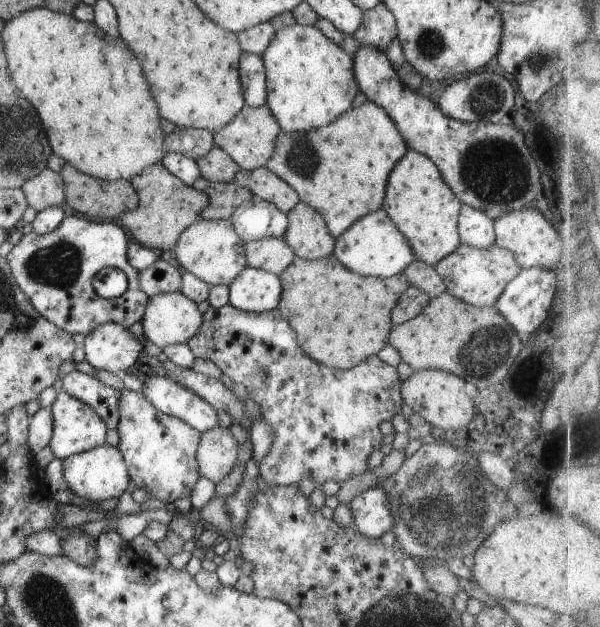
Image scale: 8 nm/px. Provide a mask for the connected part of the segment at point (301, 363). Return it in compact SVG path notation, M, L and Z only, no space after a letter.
M229 304L221 306L220 308L210 307L208 311L203 314L199 331L193 334L185 343L190 347L190 350L192 350L196 357L211 360L226 376L231 378L232 382L241 382L247 388L249 396L260 405L262 417L264 417L265 421L273 428L273 435L275 436L271 450L261 461L259 466L259 474L262 475L264 482L267 482L268 486L298 486L302 478L310 478L315 482L317 487L320 487L328 481L341 483L342 481L346 481L347 478L362 474L364 471L368 470L368 457L374 450L380 449L380 444L382 444L384 435L380 431L380 423L384 420L394 418L394 416L400 413L400 408L402 408L402 380L400 380L396 367L383 363L376 355L369 356L367 359L360 362L358 366L353 366L345 371L321 365L319 362L312 360L307 354L304 354L304 351L297 343L296 333L292 330L288 322L286 322L283 314L278 312L278 309L256 314L238 310Z

